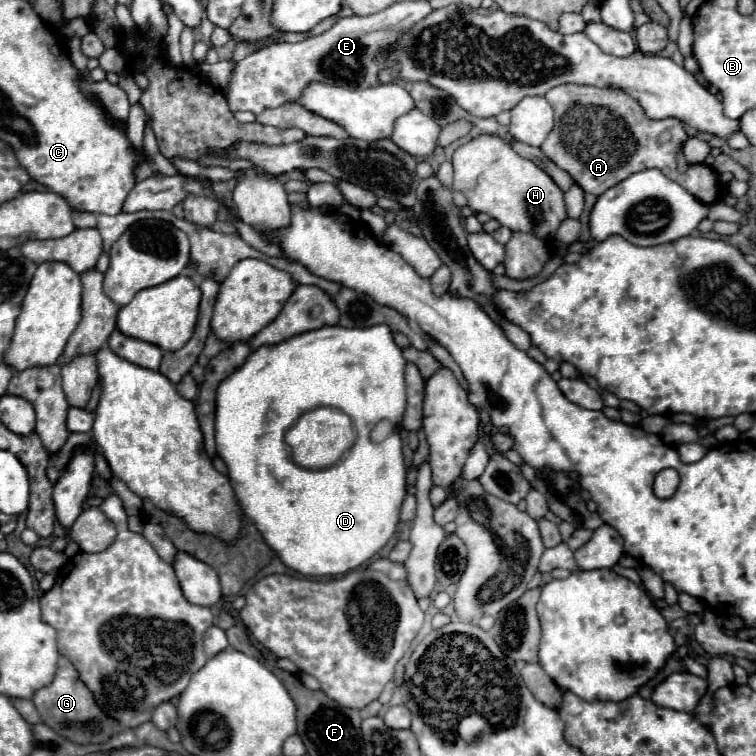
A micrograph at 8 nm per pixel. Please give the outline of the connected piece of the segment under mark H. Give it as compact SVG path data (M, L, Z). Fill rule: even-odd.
M482 134L466 144L462 144L454 154L452 154L452 164L454 164L454 190L460 190L468 198L468 206L478 214L488 214L490 218L498 220L502 226L510 230L520 230L520 232L534 232L540 238L552 238L560 226L562 220L566 220L566 208L564 208L564 194L562 190L552 182L552 178L538 168L534 162L522 158L516 154L510 146L508 140L504 140L498 134Z

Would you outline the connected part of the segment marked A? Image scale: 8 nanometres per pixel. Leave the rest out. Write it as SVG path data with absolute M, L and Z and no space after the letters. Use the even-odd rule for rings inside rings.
M564 84L550 88L546 92L546 100L554 108L554 128L540 150L558 168L566 170L584 192L600 196L610 186L618 184L634 172L658 168L704 204L718 200L718 178L710 166L690 164L684 174L676 170L674 156L688 140L680 120L650 120L632 96L614 88Z

